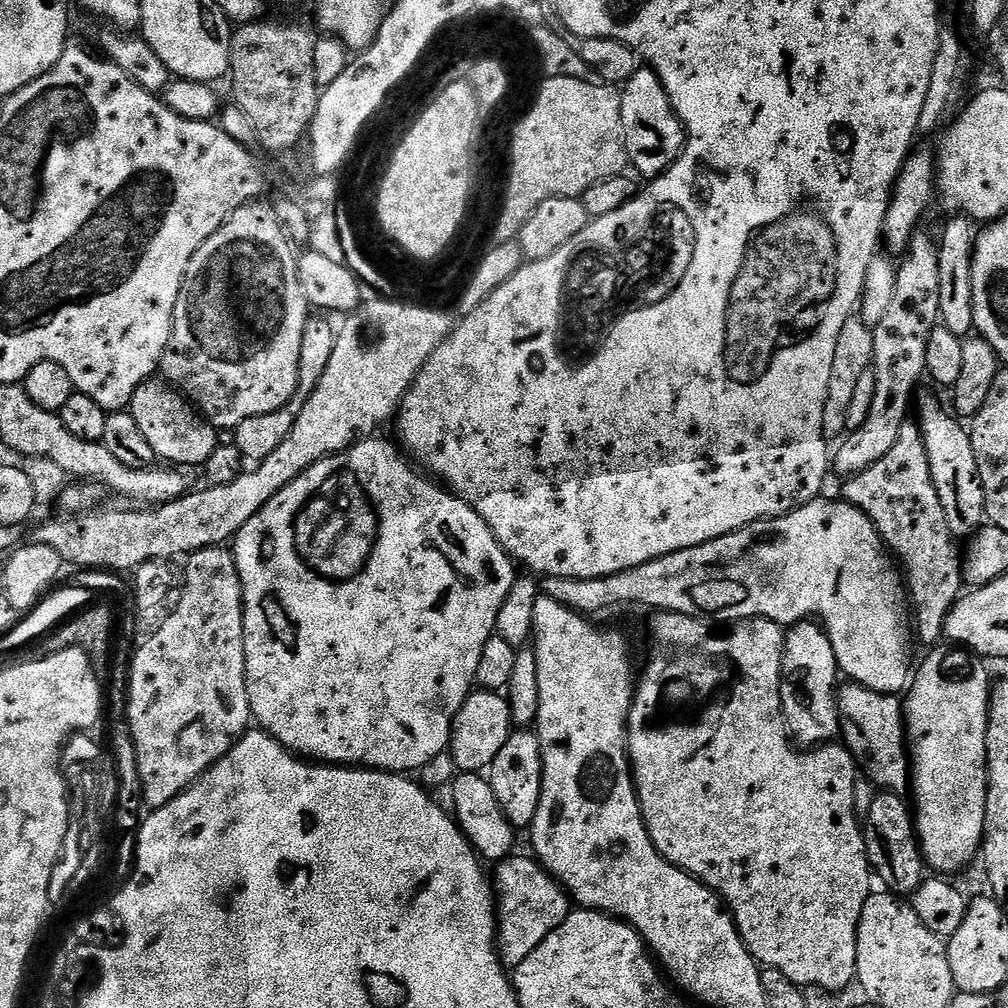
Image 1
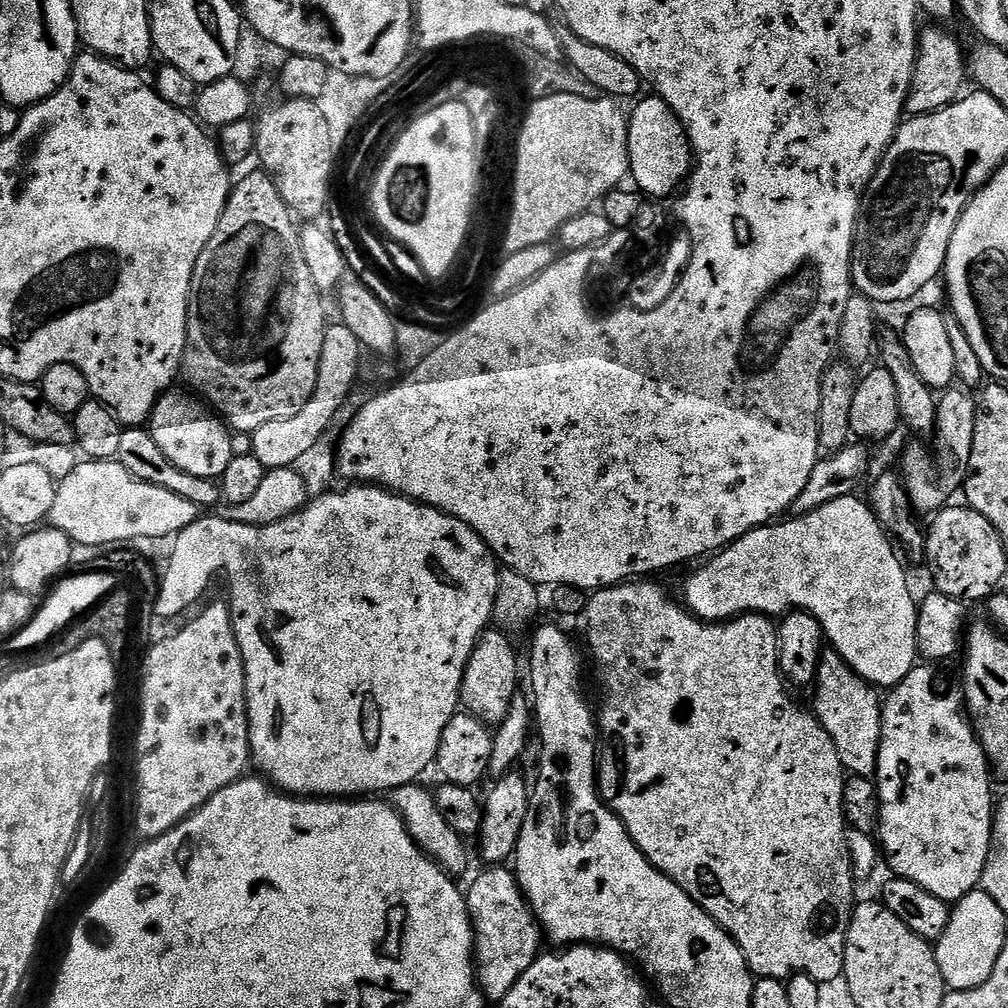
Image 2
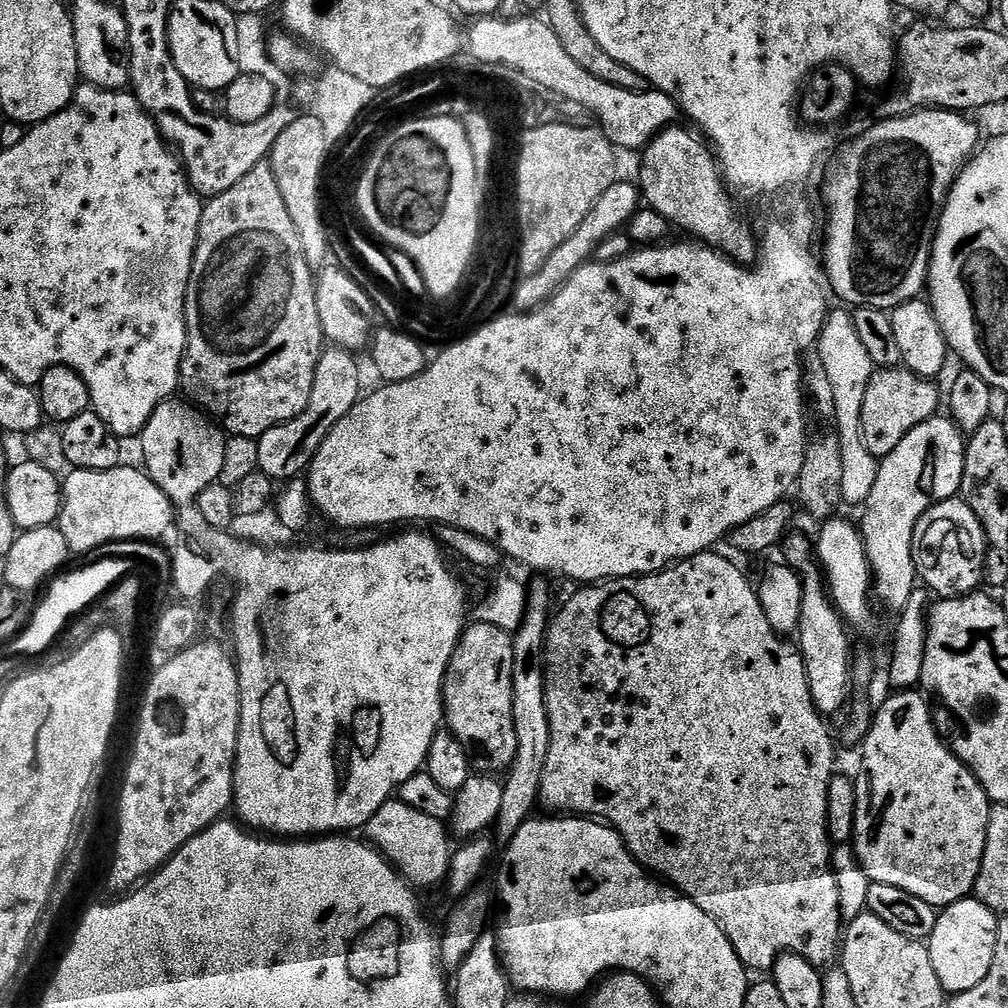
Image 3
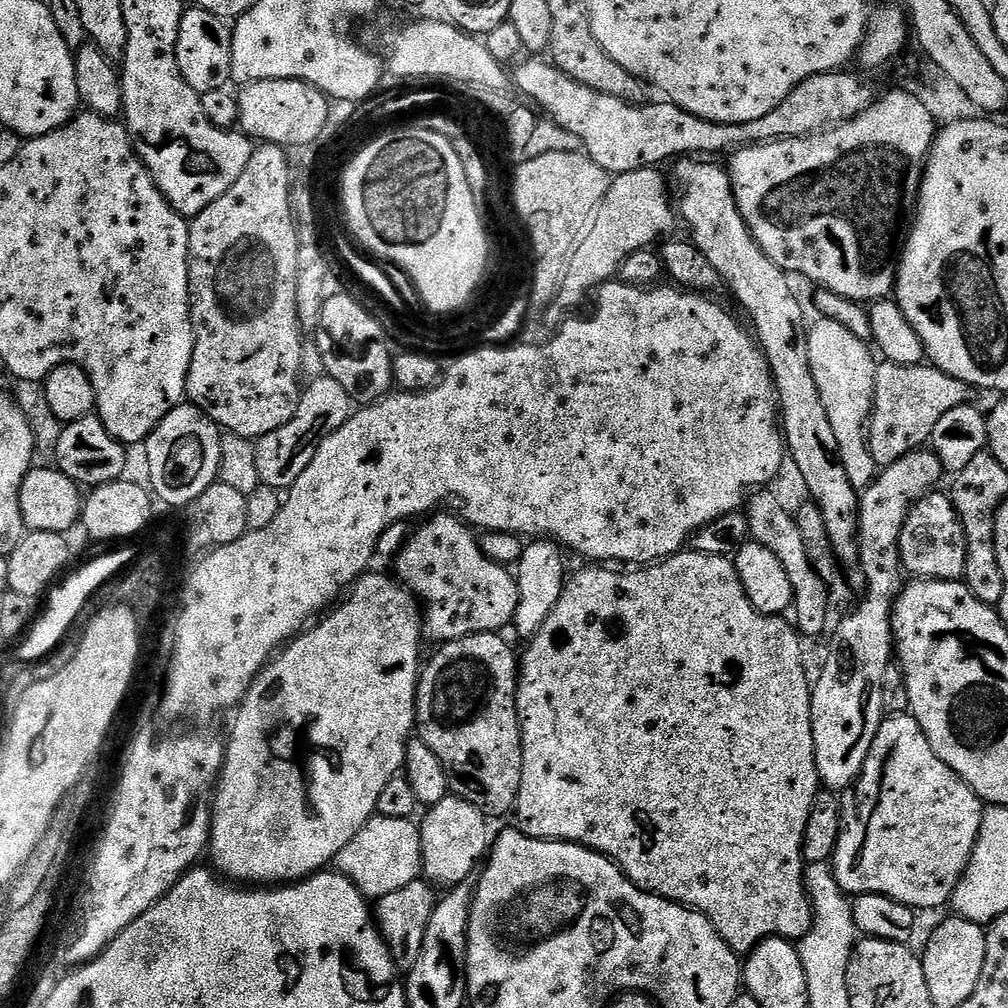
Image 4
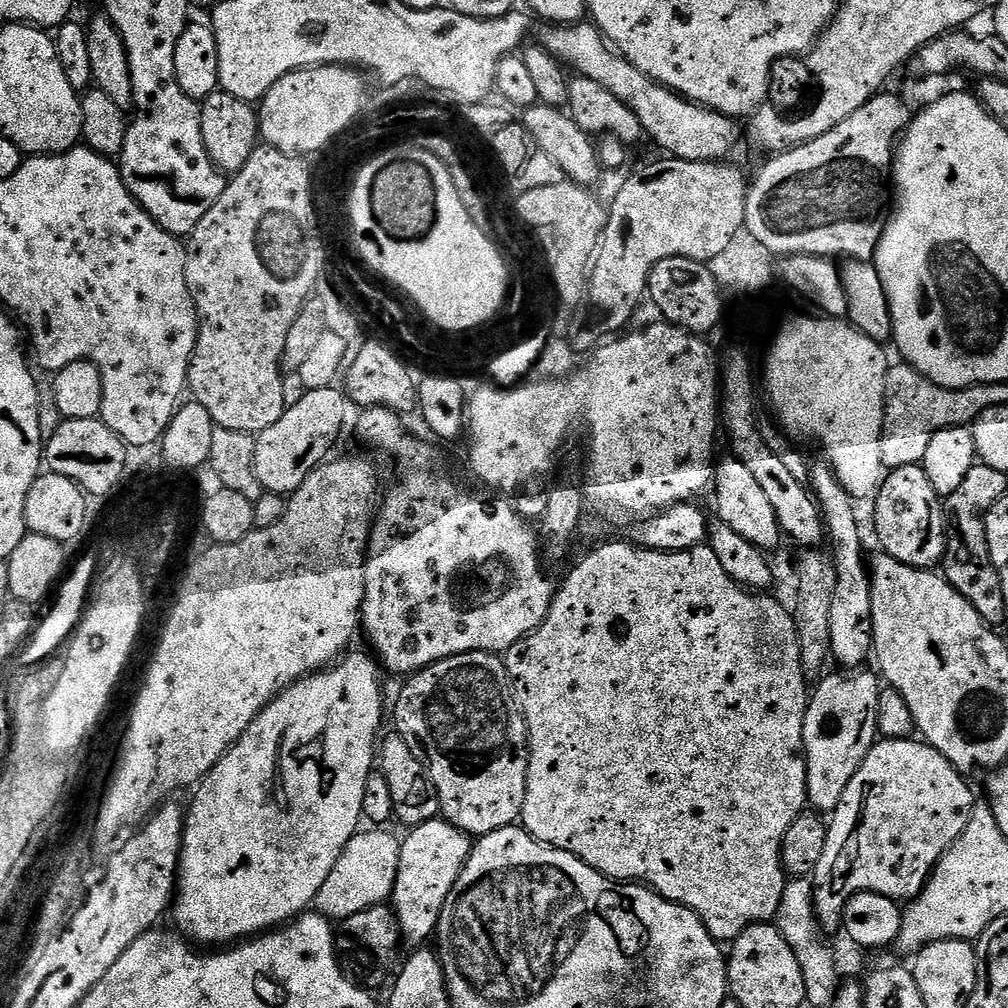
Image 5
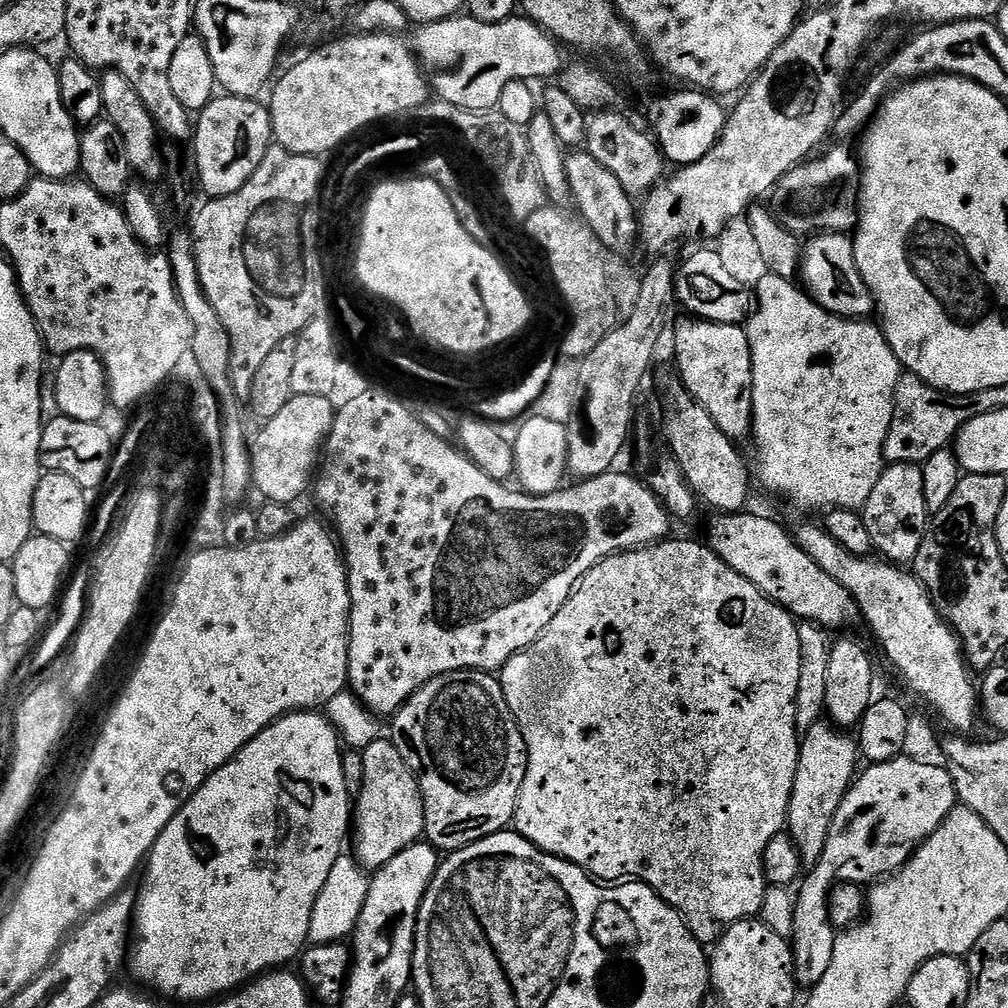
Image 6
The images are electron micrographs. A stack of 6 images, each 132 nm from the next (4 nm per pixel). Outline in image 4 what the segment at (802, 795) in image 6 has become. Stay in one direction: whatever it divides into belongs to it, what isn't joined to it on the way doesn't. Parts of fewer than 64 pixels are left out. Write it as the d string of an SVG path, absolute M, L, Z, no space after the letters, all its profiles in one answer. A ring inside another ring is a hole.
M917 450L906 454L902 458L898 458L898 462L894 462L890 467L883 469L877 475L872 484L863 489L860 498L860 559L858 561L858 570L864 575L864 590L859 597L860 605L841 622L831 633L832 649L828 652L828 661L824 664L824 669L820 672L820 677L815 677L812 684L812 729L814 730L814 754L816 755L816 765L818 766L818 774L820 775L821 785L825 789L831 790L837 794L843 793L843 788L851 789L856 781L860 779L860 771L866 762L866 758L870 754L870 746L874 746L874 738L880 729L880 723L886 719L886 713L882 706L882 674L886 674L886 670L893 663L894 660L894 637L892 635L892 611L896 608L896 600L900 597L900 589L906 583L906 573L904 564L900 560L900 535L902 534L902 526L906 522L908 512L911 510L913 504L917 500L921 500L927 496L929 492L937 487L936 484L940 480L940 476L945 475L945 470L940 464L940 459L937 458L936 453L931 450Z

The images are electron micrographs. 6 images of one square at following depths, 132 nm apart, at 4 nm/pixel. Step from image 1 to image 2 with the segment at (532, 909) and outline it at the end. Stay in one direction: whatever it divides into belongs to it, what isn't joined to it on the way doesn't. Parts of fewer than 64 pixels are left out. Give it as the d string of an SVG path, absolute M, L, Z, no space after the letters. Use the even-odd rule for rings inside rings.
M488 866L466 888L468 913L476 935L476 983L485 1000L498 1002L510 994L514 982L541 955L542 925L536 921L528 899L516 881L515 871L508 866Z

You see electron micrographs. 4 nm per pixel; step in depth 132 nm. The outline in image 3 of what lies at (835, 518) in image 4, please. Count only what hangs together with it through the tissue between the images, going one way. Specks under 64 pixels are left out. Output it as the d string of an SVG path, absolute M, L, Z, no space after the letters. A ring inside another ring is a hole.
M673 126L664 129L655 136L647 148L643 149L644 165L640 168L640 180L638 179L638 188L642 193L643 203L653 208L658 214L662 214L662 218L666 218L669 225L676 227L677 224L682 231L689 232L692 235L689 237L695 238L699 243L723 252L728 259L738 264L755 265L758 260L757 233L755 236L751 226L736 213L737 201L724 182L713 149L695 131L687 132L686 129L680 127Z

